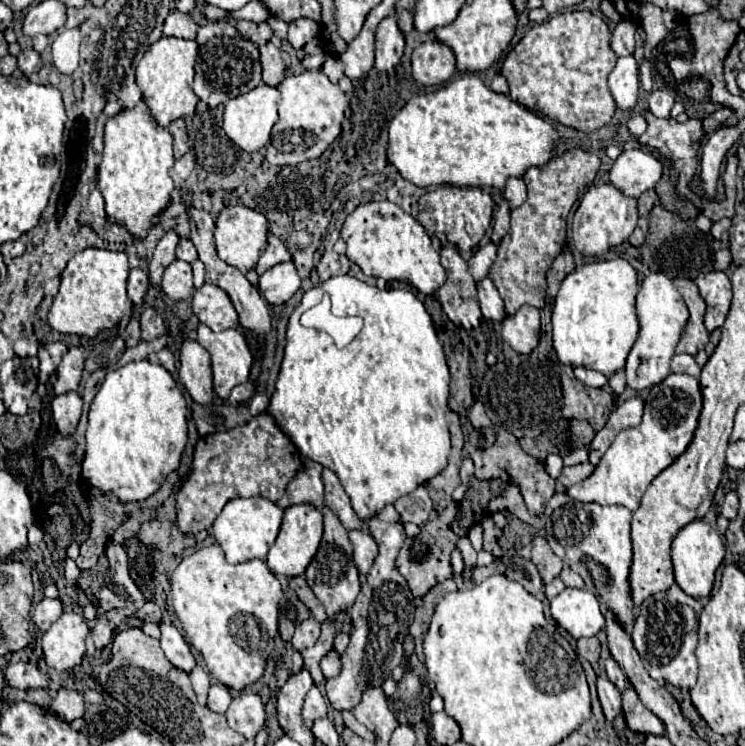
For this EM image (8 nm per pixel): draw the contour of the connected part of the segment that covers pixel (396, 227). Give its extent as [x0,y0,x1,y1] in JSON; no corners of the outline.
[340,200,446,294]

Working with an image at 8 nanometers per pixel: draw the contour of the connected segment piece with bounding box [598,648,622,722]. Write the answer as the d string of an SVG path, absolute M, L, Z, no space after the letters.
M603 648L598 661L601 669L601 676L598 678L598 698L600 698L606 722L612 722L622 712L622 704L620 704L618 688L604 676L606 675L604 662L608 657L610 657L610 653L607 653L607 649Z

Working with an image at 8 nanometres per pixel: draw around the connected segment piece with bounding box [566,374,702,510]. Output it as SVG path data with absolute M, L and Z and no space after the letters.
M688 374L666 376L660 384L650 388L642 422L634 428L622 430L602 456L592 476L566 488L566 494L578 502L622 504L630 510L636 510L648 484L690 446L698 428L700 410L702 392L698 378Z

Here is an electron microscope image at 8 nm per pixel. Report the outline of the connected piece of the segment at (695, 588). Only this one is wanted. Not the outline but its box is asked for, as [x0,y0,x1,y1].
[672,520,724,598]

